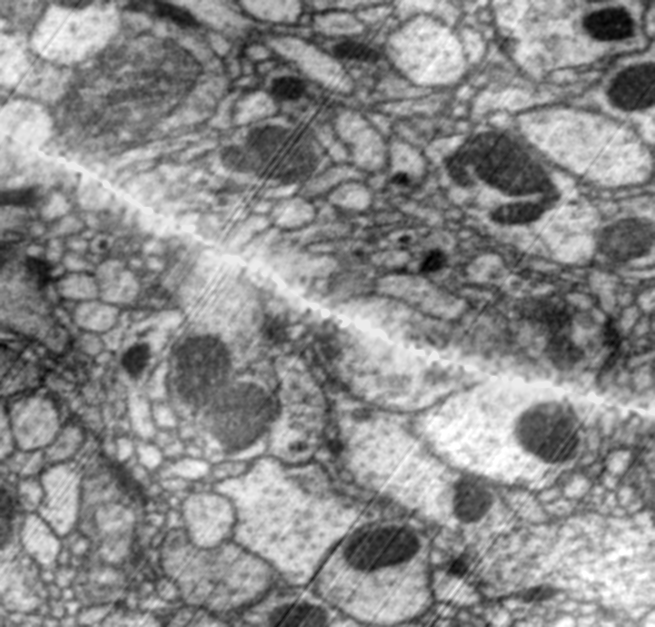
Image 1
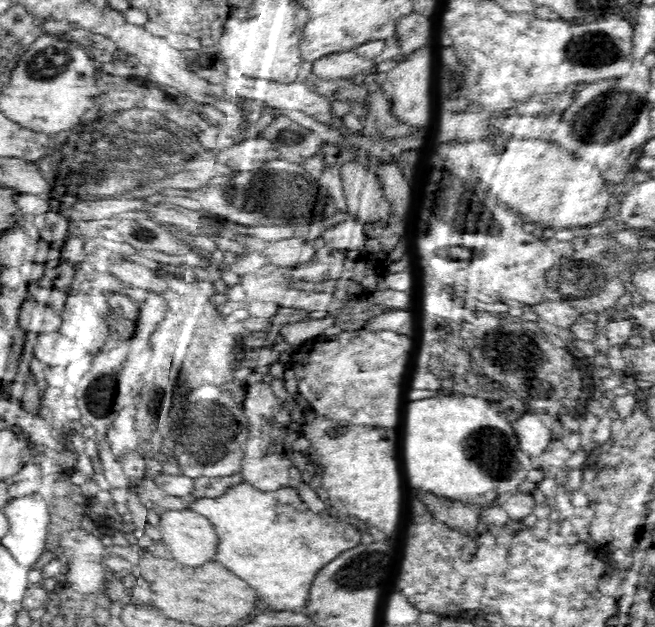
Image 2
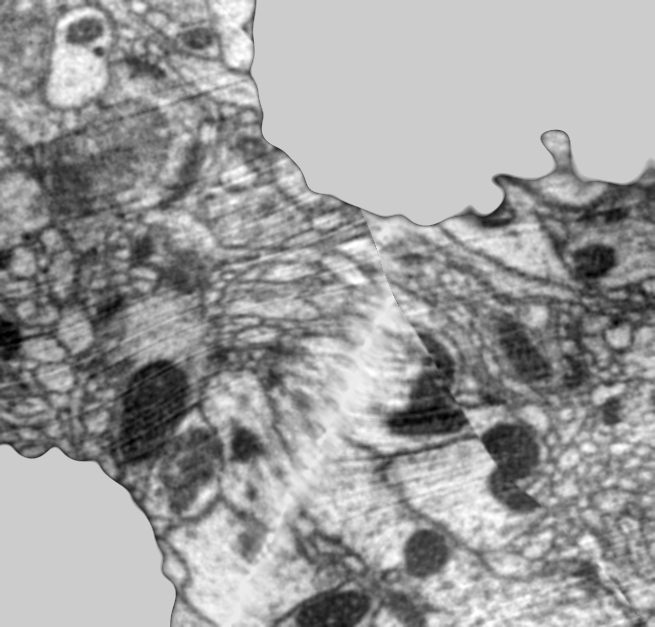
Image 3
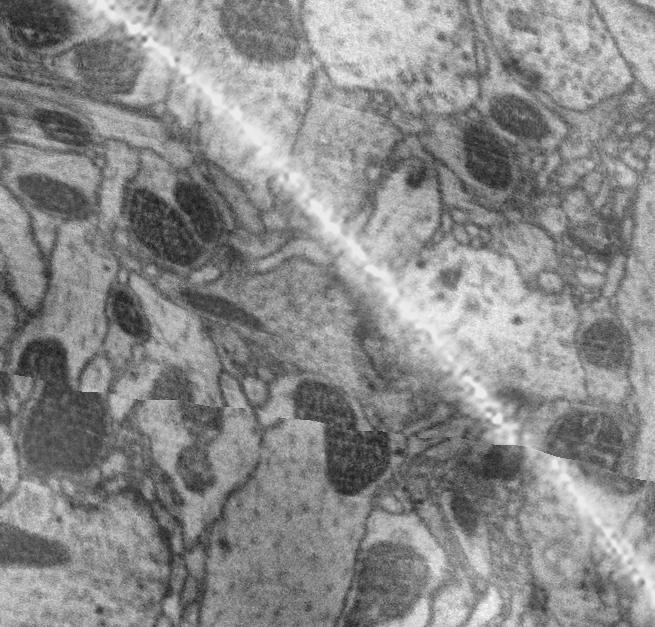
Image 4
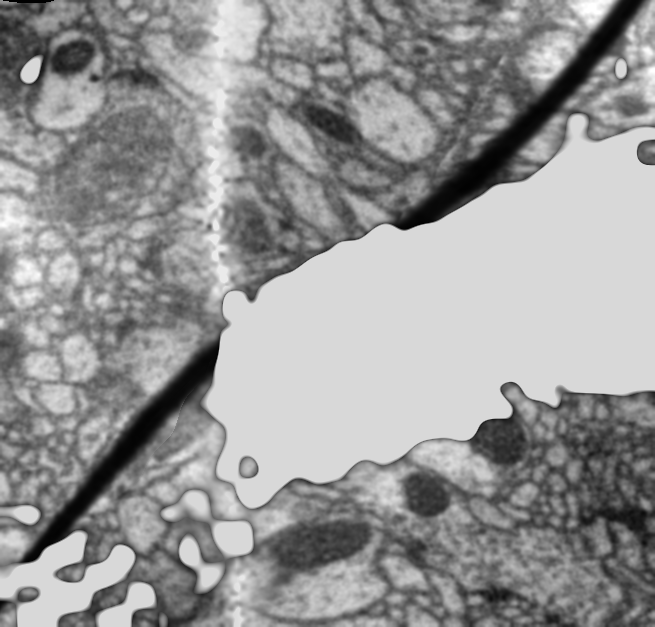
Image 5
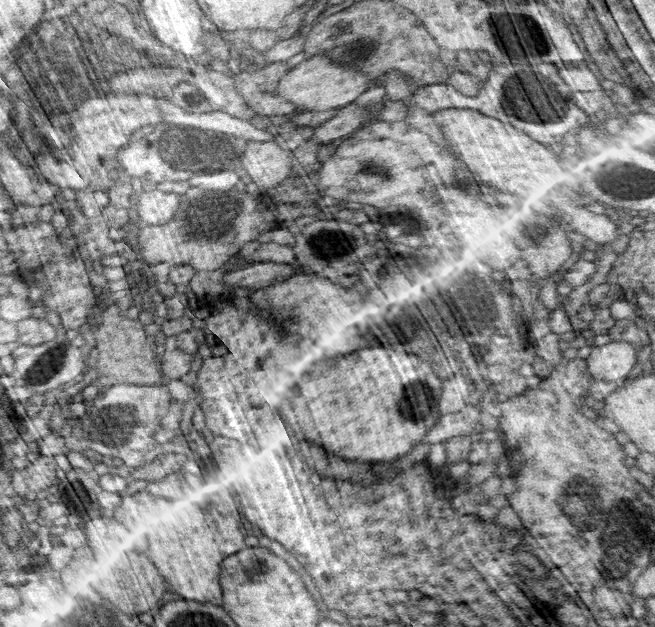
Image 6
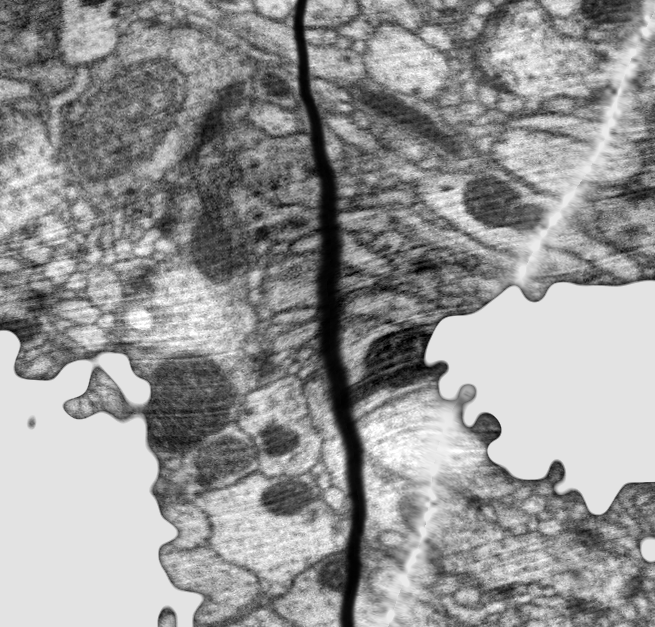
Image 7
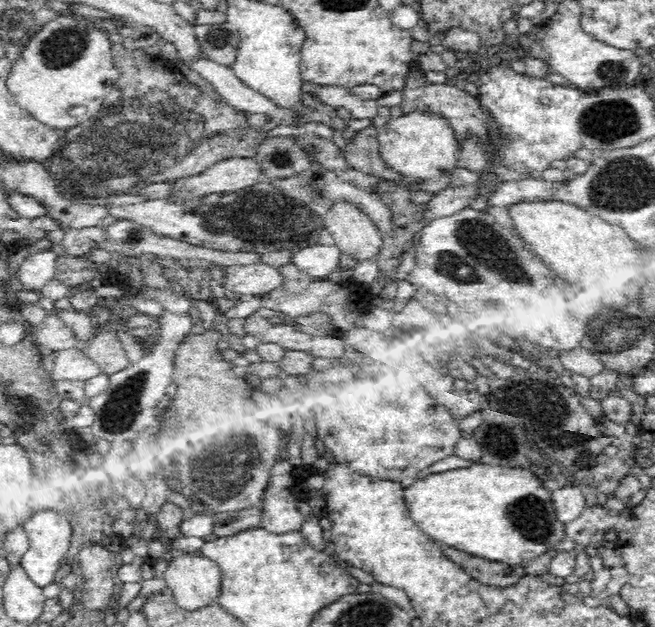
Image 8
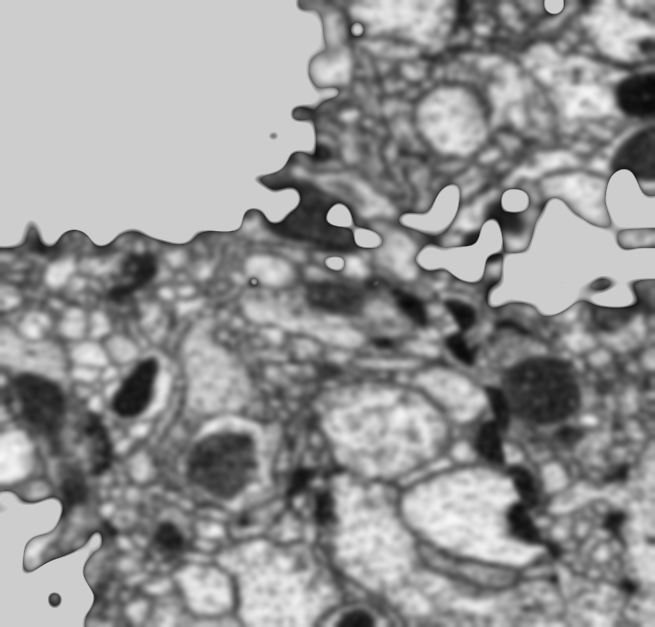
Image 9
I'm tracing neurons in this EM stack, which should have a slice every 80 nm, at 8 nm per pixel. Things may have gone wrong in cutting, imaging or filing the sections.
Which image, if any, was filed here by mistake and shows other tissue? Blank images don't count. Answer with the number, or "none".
4

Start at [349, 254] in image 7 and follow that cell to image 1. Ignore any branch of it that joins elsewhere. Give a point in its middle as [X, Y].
[351, 195]

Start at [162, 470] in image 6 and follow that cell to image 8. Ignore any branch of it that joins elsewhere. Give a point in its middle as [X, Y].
[227, 525]

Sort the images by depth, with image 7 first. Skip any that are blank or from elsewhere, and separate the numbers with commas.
7, 3, 5, 1, 2, 8, 9, 6

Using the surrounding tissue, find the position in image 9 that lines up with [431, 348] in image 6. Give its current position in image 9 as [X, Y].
[524, 439]

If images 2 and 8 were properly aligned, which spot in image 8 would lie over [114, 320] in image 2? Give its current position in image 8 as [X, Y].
[134, 337]

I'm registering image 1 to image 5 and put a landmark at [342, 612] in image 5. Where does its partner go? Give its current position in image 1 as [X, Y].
[391, 616]

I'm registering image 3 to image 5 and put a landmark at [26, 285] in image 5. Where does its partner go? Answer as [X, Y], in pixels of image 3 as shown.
[23, 279]

